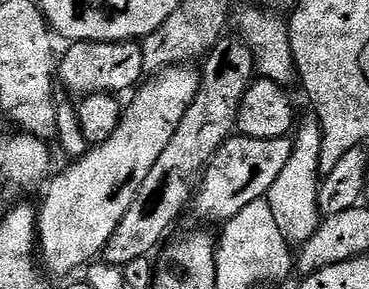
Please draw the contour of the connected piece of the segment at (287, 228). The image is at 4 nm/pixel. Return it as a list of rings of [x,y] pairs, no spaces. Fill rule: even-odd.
[[[314,116],[298,123],[293,134],[295,147],[293,156],[285,163],[281,176],[273,181],[265,199],[273,210],[274,219],[281,228],[281,234],[290,244],[302,244],[309,241],[313,232],[317,232],[321,221],[319,212],[319,184],[321,175],[319,173],[319,161],[321,160],[321,140],[323,129],[319,127],[319,121]]]

